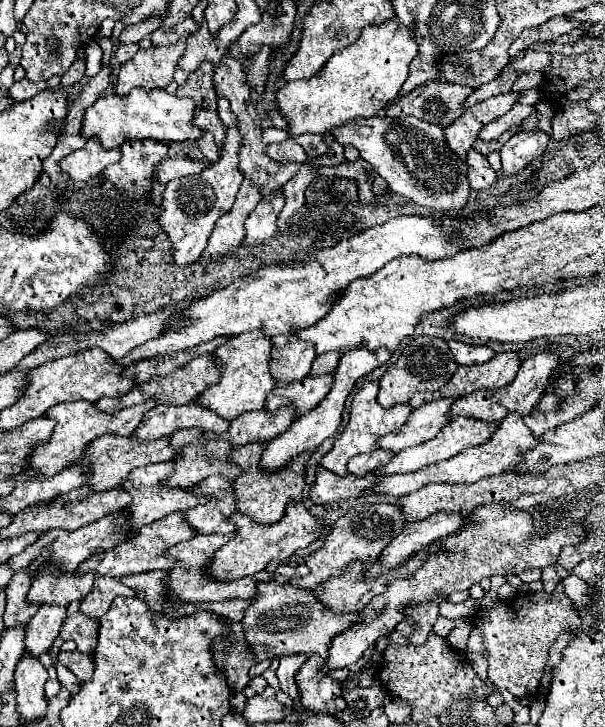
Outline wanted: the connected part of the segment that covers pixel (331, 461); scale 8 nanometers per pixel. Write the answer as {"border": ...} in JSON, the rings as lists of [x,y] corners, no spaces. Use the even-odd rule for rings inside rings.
{"border":[[[364,382],[364,386],[360,388],[360,392],[354,396],[352,400],[352,410],[350,410],[350,422],[346,426],[346,430],[336,438],[334,442],[334,448],[332,452],[328,452],[322,460],[322,466],[332,470],[334,474],[340,474],[340,476],[346,476],[348,470],[346,470],[346,464],[350,458],[358,456],[358,454],[366,454],[366,452],[374,452],[378,450],[378,440],[380,436],[386,436],[394,430],[398,430],[410,416],[412,408],[410,406],[404,406],[404,404],[398,404],[398,406],[392,406],[392,408],[382,408],[378,402],[376,402],[376,394],[378,394],[378,384],[376,382]]]}

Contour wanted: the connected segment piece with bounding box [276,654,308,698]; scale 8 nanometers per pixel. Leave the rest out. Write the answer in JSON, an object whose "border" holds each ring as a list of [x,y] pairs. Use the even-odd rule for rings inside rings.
{"border":[[[288,654],[280,658],[280,666],[276,670],[276,676],[280,680],[280,690],[286,692],[290,698],[298,696],[298,686],[296,686],[296,674],[302,668],[302,664],[308,660],[306,654]]]}

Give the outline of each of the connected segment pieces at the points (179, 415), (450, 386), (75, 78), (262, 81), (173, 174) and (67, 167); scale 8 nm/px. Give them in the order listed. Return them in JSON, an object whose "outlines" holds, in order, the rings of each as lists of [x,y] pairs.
{"outlines":[[[[196,400],[188,404],[158,404],[144,414],[144,422],[134,430],[142,440],[170,436],[180,428],[204,428],[214,434],[222,434],[230,428],[230,422],[218,416],[214,410],[200,406]]],[[[510,350],[510,352],[500,352],[492,360],[484,362],[482,366],[458,366],[450,382],[444,386],[444,390],[438,392],[416,392],[410,398],[410,406],[418,408],[422,402],[428,400],[438,400],[438,398],[448,398],[448,396],[466,396],[476,390],[498,390],[506,384],[510,384],[516,378],[516,372],[520,368],[522,360],[520,354]]],[[[76,58],[74,64],[68,68],[68,72],[62,76],[62,86],[72,86],[72,84],[80,82],[84,78],[84,70],[86,70],[86,60]]],[[[268,46],[262,48],[262,52],[246,58],[244,62],[244,74],[246,74],[246,82],[250,86],[250,90],[254,90],[256,94],[264,94],[266,92],[266,82],[268,82],[268,62],[271,55],[271,49]]],[[[166,158],[164,162],[160,162],[160,166],[156,166],[154,178],[160,184],[166,184],[168,180],[174,180],[178,176],[188,176],[194,172],[202,172],[204,168],[212,166],[212,162],[192,162],[192,160],[184,160],[184,158]]],[[[90,138],[84,148],[74,150],[66,158],[60,160],[62,170],[72,178],[72,180],[90,180],[98,176],[108,164],[114,164],[120,160],[120,148],[106,150],[100,146],[96,138]]]]}

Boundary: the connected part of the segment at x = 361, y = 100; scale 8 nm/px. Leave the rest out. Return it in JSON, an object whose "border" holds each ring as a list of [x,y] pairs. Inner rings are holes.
{"border":[[[396,16],[378,26],[366,26],[362,36],[336,52],[314,78],[286,82],[278,90],[278,110],[288,120],[290,136],[300,136],[304,132],[324,134],[356,116],[376,116],[398,96],[408,66],[416,56],[418,44],[414,40],[414,28],[404,26]]]}

